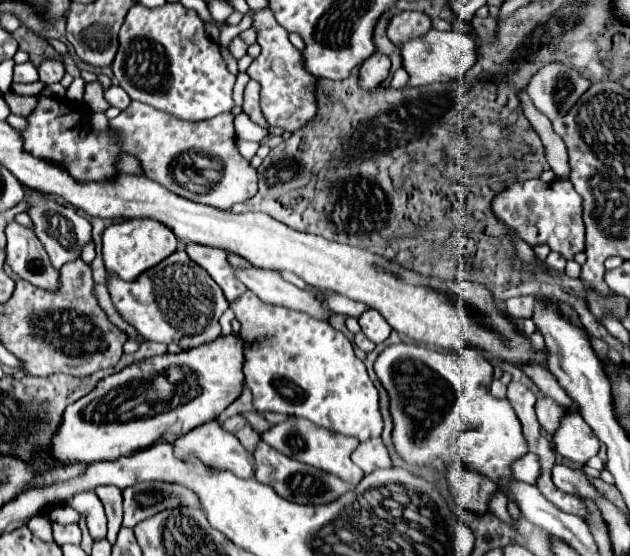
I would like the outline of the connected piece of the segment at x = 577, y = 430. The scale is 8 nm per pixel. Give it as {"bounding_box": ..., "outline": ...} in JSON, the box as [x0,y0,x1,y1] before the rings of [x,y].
{"bounding_box":[553,413,599,465],"outline":[[[567,413],[553,435],[555,451],[565,459],[585,465],[599,451],[599,439],[577,413]]]}

